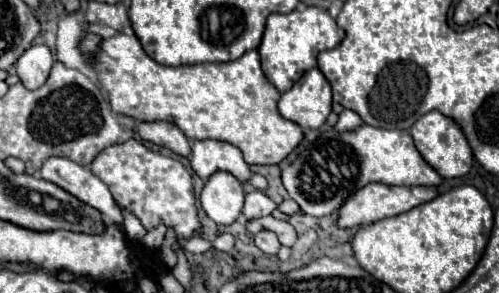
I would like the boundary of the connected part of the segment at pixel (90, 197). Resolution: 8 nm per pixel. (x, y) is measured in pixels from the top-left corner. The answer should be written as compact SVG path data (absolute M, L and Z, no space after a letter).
M53 156L41 166L41 178L57 184L59 188L63 188L69 194L73 194L75 198L79 198L81 202L97 208L105 216L107 222L117 224L121 228L121 232L125 234L121 208L115 204L107 184L101 182L89 168L77 164L69 158Z

